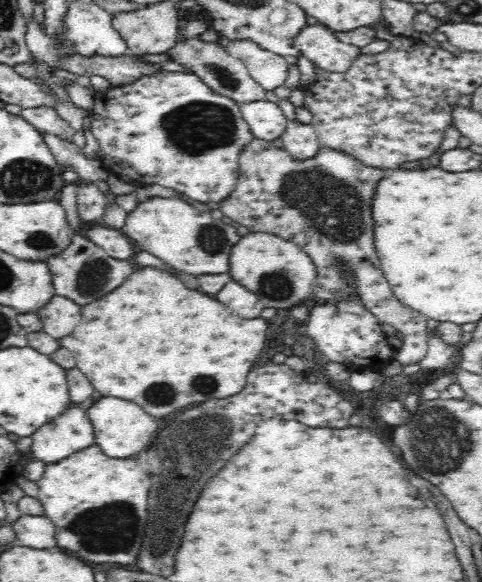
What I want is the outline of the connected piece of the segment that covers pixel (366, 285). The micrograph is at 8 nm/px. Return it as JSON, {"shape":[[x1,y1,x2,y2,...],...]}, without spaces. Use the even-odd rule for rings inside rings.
{"shape":[[254,138,239,157,239,177,232,195,220,203,226,220,244,225,252,232,271,233,294,242,314,262,317,271,313,285,314,299,321,303,342,303,354,296,361,301,376,319,395,327,402,335,402,347,395,358,402,364,418,363,428,349,427,317,414,309,407,308,391,290,382,270,378,252,374,249,374,219,372,219,372,201,376,187,382,179,382,171,362,164,354,157,342,151,321,147,318,155,310,159,299,160,284,148,275,147,270,141]]}

